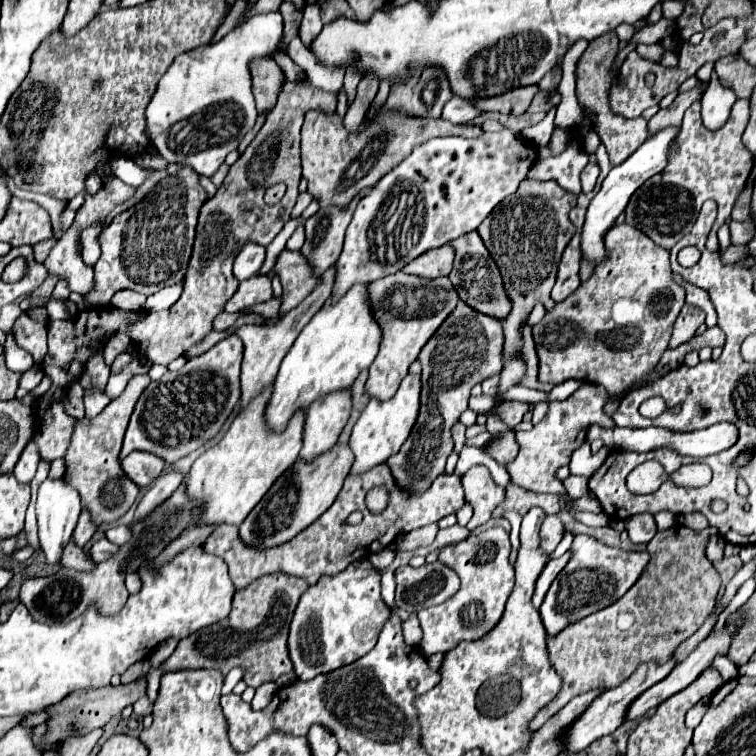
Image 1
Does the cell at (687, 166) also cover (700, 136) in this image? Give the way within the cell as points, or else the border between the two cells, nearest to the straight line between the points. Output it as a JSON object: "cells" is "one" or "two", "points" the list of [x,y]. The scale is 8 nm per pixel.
{"cells":"one","points":[[682,152]]}

